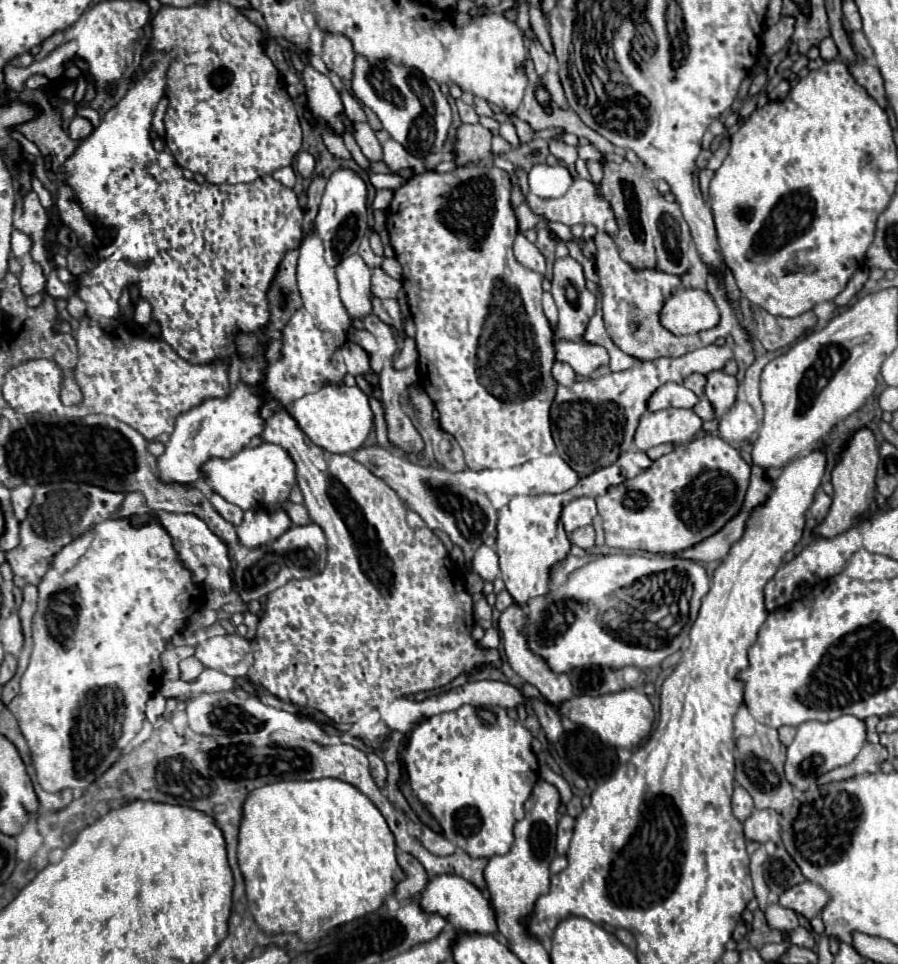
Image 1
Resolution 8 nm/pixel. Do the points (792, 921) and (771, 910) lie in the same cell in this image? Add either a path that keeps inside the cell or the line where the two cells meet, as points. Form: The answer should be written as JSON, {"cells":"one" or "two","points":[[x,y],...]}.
{"cells":"one","points":[[791,925]]}

